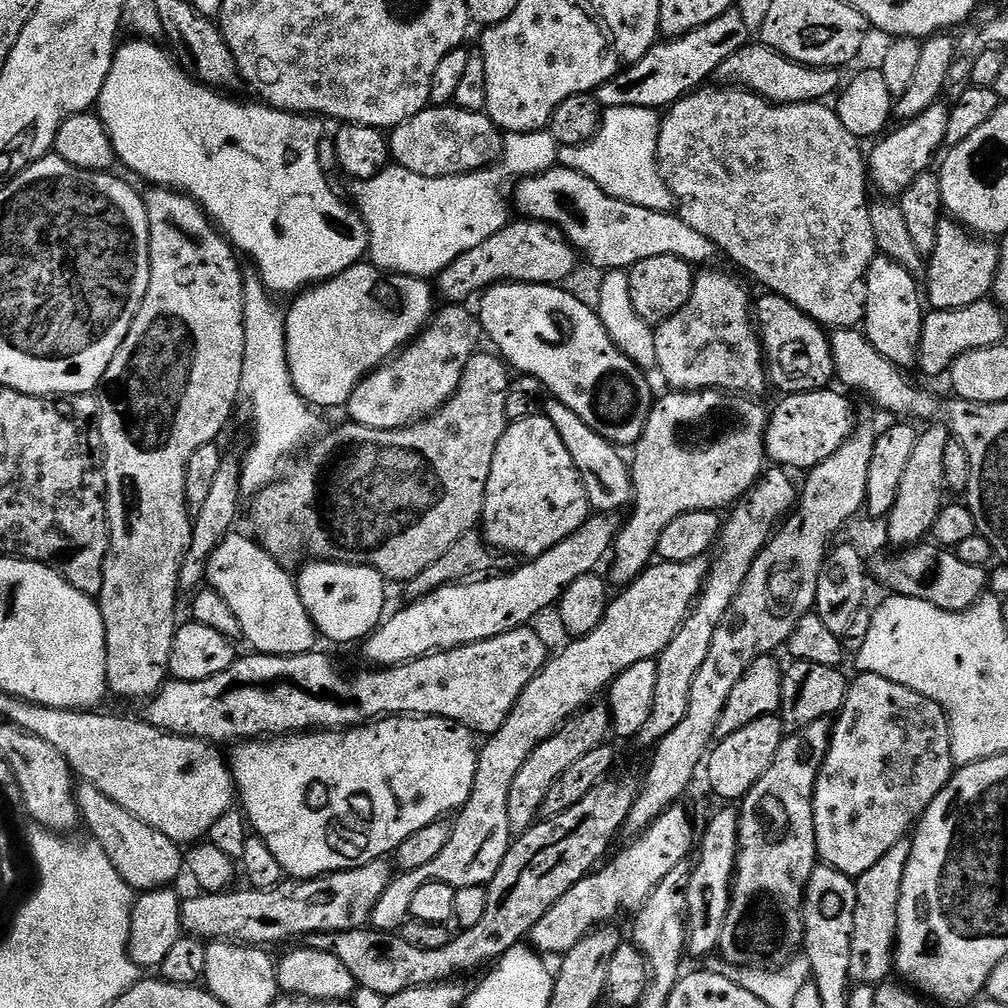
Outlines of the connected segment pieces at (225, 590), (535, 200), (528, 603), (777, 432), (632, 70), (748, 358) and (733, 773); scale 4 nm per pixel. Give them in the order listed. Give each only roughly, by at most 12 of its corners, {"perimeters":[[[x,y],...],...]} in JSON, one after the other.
{"perimeters":[[[251,535],[210,554],[206,584],[253,653],[317,647],[293,573]],[[573,168],[525,177],[521,217],[601,270],[718,249],[675,211],[606,194]],[[592,514],[505,576],[447,584],[363,641],[393,668],[533,623],[609,555]],[[843,391],[771,409],[764,450],[785,470],[826,462],[852,437]],[[736,10],[653,44],[596,89],[664,110],[749,43]],[[696,276],[655,329],[655,371],[677,392],[763,397],[748,292]],[[773,714],[734,730],[706,756],[708,784],[743,801],[784,741]]]}

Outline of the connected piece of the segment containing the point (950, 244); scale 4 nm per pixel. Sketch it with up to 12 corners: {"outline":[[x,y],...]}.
{"outline":[[940,223],[926,260],[927,303],[945,312],[989,299],[995,243]]}

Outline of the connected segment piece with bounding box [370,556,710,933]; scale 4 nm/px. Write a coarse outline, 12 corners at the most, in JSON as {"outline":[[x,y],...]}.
{"outline":[[709,561],[653,563],[522,690],[479,745],[438,858],[393,875],[399,933],[426,882],[485,887],[512,845],[526,758],[692,611]]}

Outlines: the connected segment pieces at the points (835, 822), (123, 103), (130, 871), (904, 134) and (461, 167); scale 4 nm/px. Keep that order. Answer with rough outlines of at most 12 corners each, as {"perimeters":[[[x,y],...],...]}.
{"perimeters":[[[863,673],[814,790],[817,857],[866,874],[952,779],[948,716]],[[121,43],[117,161],[183,192],[269,292],[365,259],[325,121]],[[75,785],[83,827],[137,893],[175,885],[181,845]],[[947,103],[881,135],[867,153],[871,187],[899,198],[937,163]],[[429,106],[391,129],[390,156],[426,178],[495,165],[484,112]]]}

